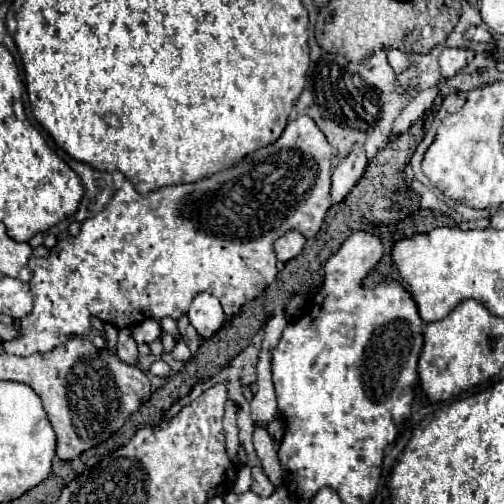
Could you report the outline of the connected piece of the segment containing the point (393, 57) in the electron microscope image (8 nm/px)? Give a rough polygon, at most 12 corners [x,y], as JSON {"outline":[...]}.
{"outline":[[396,48],[388,50],[392,70],[404,72],[410,66],[408,54]]}

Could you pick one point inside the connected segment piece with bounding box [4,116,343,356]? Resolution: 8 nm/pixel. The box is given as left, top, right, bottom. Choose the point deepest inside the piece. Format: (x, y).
(144, 256)

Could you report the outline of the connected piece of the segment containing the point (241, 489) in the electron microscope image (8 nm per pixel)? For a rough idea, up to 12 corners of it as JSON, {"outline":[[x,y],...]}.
{"outline":[[249,467],[239,470],[239,478],[233,486],[236,494],[250,489],[252,484]]}

